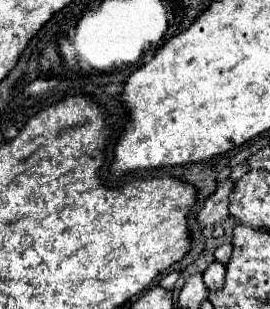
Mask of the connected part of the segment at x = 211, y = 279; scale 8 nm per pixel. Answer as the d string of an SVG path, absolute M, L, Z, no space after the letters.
M212 262L212 264L206 268L206 272L204 272L204 282L206 282L206 286L208 286L210 290L218 290L218 288L224 284L224 274L226 274L224 266L222 266L220 262Z

